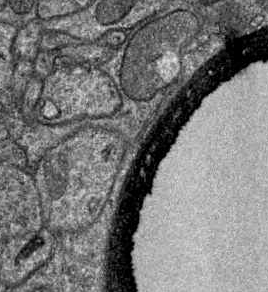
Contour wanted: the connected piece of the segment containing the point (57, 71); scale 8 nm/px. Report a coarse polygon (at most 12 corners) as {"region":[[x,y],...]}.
{"region":[[56,66],[33,121],[110,116],[121,105],[98,67]]}

